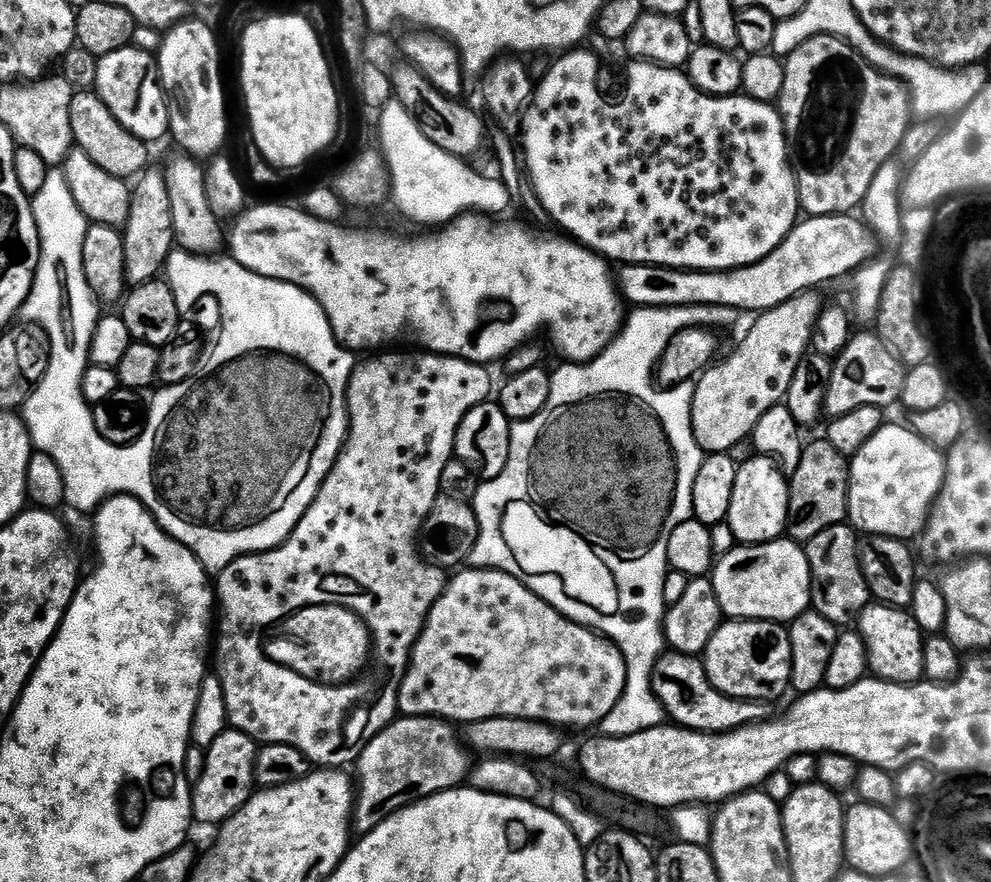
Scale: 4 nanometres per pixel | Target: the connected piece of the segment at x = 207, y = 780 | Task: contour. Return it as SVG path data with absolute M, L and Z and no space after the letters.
M226 730L214 738L204 754L206 770L202 770L202 778L192 793L192 815L197 825L223 825L252 797L256 784L257 751L257 741L251 740L244 732Z

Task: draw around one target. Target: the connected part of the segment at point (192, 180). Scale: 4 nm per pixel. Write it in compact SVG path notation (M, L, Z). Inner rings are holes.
M179 154L168 165L162 168L166 191L170 193L170 214L174 240L183 251L194 256L215 257L220 247L225 247L226 232L220 229L221 221L210 210L210 202L206 198L205 165L197 157Z

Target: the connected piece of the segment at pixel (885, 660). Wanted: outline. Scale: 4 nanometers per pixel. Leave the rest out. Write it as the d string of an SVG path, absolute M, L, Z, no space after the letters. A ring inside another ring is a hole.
M869 603L858 621L860 637L868 647L868 660L873 673L891 684L915 684L924 673L924 642L926 634L912 617L911 611L891 608L888 604Z

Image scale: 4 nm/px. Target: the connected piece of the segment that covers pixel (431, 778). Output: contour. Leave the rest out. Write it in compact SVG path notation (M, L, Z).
M404 716L387 724L364 747L355 765L354 771L360 775L360 784L358 780L351 827L355 831L357 828L360 834L372 832L379 824L386 822L386 818L408 808L417 800L461 787L470 771L470 763L463 751L465 749L458 741L457 729L439 718Z

